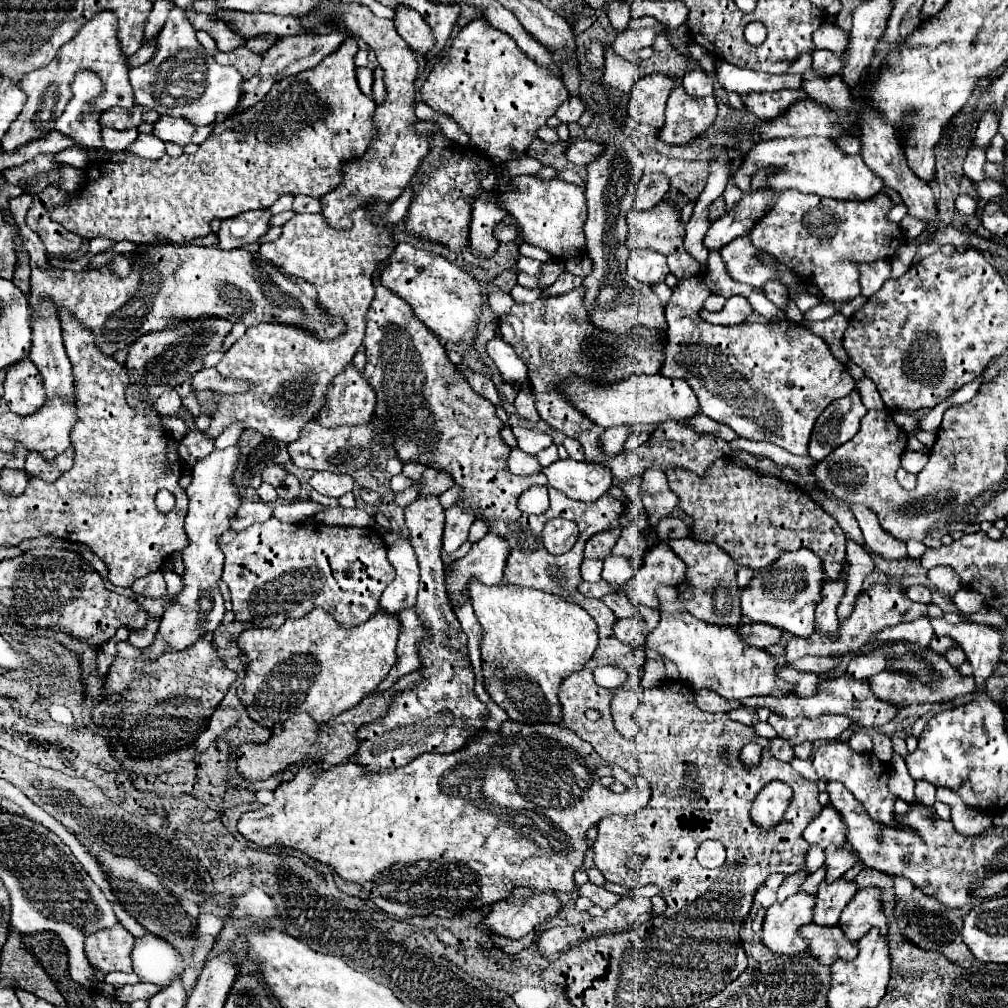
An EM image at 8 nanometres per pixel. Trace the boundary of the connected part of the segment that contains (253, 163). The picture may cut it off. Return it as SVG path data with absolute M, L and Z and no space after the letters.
M348 35L346 43L322 59L314 69L280 79L258 105L244 113L234 113L226 117L226 121L218 123L194 155L180 155L176 159L164 155L158 161L130 155L118 165L104 163L102 167L90 167L88 183L80 197L72 199L70 205L54 207L50 217L68 231L88 239L106 237L114 241L126 239L152 245L158 241L172 241L184 245L190 239L208 235L212 219L228 219L250 209L268 209L286 193L304 193L320 199L342 183L342 165L354 157L362 157L370 147L370 139L376 135L372 123L376 103L366 97L356 83L356 51L358 43Z

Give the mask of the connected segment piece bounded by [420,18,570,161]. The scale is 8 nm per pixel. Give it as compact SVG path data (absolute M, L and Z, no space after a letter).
M482 18L475 19L464 26L454 37L450 51L434 65L426 83L420 89L422 101L438 113L446 113L454 123L470 137L470 143L496 161L510 161L526 153L532 141L538 137L536 131L546 125L548 117L570 97L564 81L558 75L550 75L546 67L538 67L532 59L526 59L510 35L490 27Z

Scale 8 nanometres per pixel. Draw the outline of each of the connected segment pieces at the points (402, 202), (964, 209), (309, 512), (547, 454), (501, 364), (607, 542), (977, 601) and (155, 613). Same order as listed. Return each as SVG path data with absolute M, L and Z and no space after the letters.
M408 187L408 189L390 205L390 211L386 213L386 223L396 225L396 223L406 215L406 211L408 211L408 207L410 207L410 201L412 201L412 195L414 195L414 189Z
M958 195L956 197L956 211L958 213L970 217L970 215L974 215L976 207L978 207L978 201L974 197L970 197L970 195Z
M294 501L294 503L278 503L278 519L282 523L302 523L306 517L316 515L316 511L326 509L314 501Z
M552 443L550 447L542 449L542 451L540 451L540 455L536 455L536 457L538 457L538 461L540 461L540 465L542 465L542 467L548 467L548 465L552 465L554 461L558 461L558 453L556 453L556 445Z
M494 337L486 343L486 353L492 357L494 365L498 367L498 371L502 373L502 377L508 383L516 383L516 385L524 385L526 383L526 365L522 363L522 359L514 353L512 345L508 345L506 341Z
M624 515L618 529L610 529L610 531L604 531L604 533L598 533L598 535L590 537L588 543L586 543L586 549L584 549L584 559L600 559L600 561L604 561L604 557L610 553L610 549L618 541L620 529L624 529L626 525L628 525L628 517Z
M960 589L954 595L954 603L960 609L960 613L964 613L964 615L976 613L976 611L980 611L984 607L982 595L978 595L978 591L970 591L970 589Z
M136 597L136 601L142 605L144 611L148 611L148 615L152 617L162 617L164 613L164 605L170 601L170 597L162 597L162 599L148 599L148 597Z

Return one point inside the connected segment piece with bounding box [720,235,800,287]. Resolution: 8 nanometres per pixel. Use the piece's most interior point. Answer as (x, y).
(744, 264)

